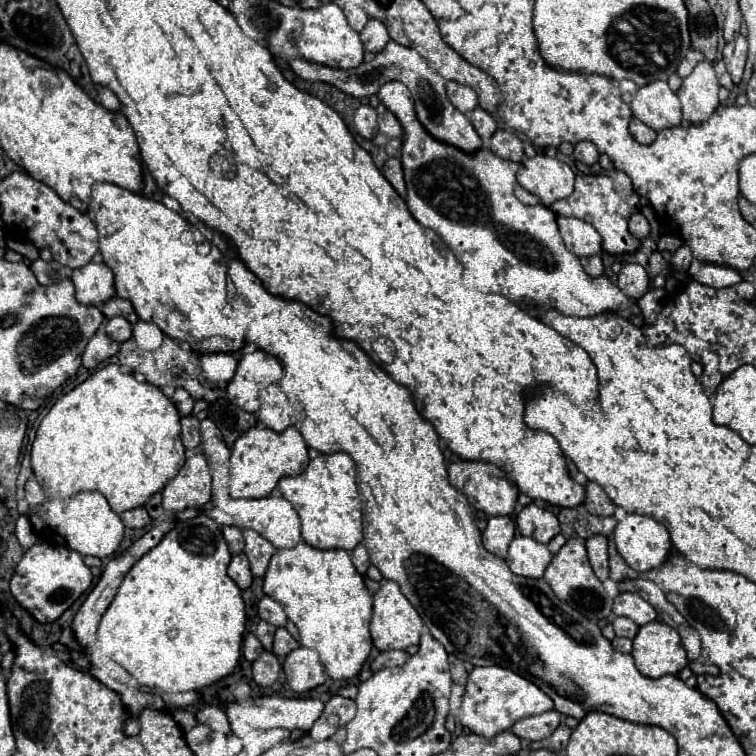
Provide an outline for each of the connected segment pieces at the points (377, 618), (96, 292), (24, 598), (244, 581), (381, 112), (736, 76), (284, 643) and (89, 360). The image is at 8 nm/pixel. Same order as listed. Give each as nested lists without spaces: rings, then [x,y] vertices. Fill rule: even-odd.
[[[384,580],[380,590],[374,592],[374,616],[370,622],[372,642],[378,650],[404,650],[410,644],[418,644],[422,620],[414,606],[404,598],[400,586],[394,580]]]
[[[88,262],[74,272],[76,300],[80,304],[98,304],[106,302],[116,294],[114,274],[104,262]]]
[[[36,542],[30,546],[10,578],[10,592],[14,600],[42,624],[58,620],[70,608],[70,604],[90,586],[92,574],[84,564],[84,558],[76,550],[48,542]]]
[[[240,552],[232,558],[232,562],[228,566],[228,576],[236,582],[236,586],[240,590],[246,590],[252,586],[252,572],[250,572],[250,566],[248,566],[244,552]]]
[[[378,104],[376,110],[378,110],[378,126],[380,126],[380,132],[384,132],[390,138],[404,134],[404,126],[402,126],[402,122],[396,118],[396,114],[392,110],[388,110],[384,104]]]
[[[738,36],[734,42],[724,46],[722,54],[724,54],[726,68],[732,76],[732,82],[740,84],[744,76],[744,68],[746,68],[746,58],[748,58],[748,40],[744,36]]]
[[[278,628],[276,630],[276,638],[274,638],[274,652],[276,654],[288,654],[290,650],[294,650],[298,646],[298,642],[290,636],[290,632],[286,628]]]
[[[96,332],[96,334],[88,340],[88,344],[86,344],[86,348],[84,348],[82,366],[84,366],[84,368],[96,368],[102,360],[114,356],[114,354],[118,352],[118,348],[120,348],[120,344],[118,344],[116,340],[112,340],[108,334]]]

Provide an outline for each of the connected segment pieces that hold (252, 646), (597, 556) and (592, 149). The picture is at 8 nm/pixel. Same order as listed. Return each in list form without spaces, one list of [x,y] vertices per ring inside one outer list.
[[[254,632],[246,634],[246,638],[244,638],[244,646],[242,646],[242,654],[244,654],[244,658],[252,662],[260,652],[262,652],[262,644],[260,644],[258,636],[256,636]]]
[[[594,534],[586,540],[588,560],[600,580],[608,578],[608,538],[602,534]]]
[[[580,142],[580,144],[576,144],[576,152],[582,156],[582,160],[584,160],[586,164],[594,164],[594,162],[598,162],[598,158],[600,158],[598,148],[596,148],[594,142]]]

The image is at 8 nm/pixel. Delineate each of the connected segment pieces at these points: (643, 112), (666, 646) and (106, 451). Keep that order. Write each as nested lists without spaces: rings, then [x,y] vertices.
[[[656,80],[642,86],[632,102],[634,116],[652,130],[674,128],[682,124],[682,108],[678,96],[668,88],[664,80]]]
[[[658,620],[640,628],[632,654],[638,670],[650,678],[678,674],[690,662],[678,632]]]
[[[118,364],[96,370],[86,382],[64,394],[40,422],[32,444],[32,470],[48,498],[68,498],[80,490],[98,490],[108,498],[116,514],[144,506],[154,492],[162,490],[178,474],[184,460],[186,448],[180,440],[180,414],[174,402],[158,386],[138,382],[134,374],[124,374]]]

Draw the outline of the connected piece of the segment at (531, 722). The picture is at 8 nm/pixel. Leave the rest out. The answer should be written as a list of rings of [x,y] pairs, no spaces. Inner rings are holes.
[[[550,710],[536,716],[520,718],[510,726],[510,730],[524,740],[542,740],[542,738],[548,738],[558,728],[558,724],[560,724],[558,712]]]

